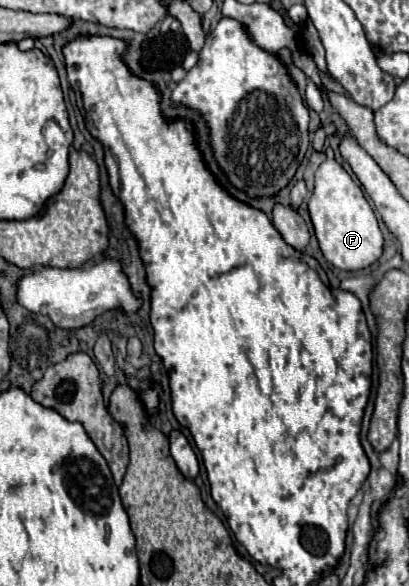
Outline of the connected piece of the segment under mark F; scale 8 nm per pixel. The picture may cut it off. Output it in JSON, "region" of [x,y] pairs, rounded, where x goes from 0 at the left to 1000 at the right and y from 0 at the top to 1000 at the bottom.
{"region":[[[802,251],[795,263],[800,273],[770,294],[770,324],[756,338],[756,365],[770,389],[770,403],[780,410],[780,423],[795,444],[829,461],[863,464],[897,457],[936,433],[936,396],[883,321],[858,307],[839,283],[819,276],[814,256]]]}

